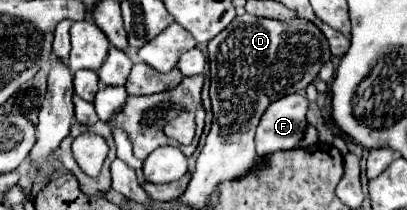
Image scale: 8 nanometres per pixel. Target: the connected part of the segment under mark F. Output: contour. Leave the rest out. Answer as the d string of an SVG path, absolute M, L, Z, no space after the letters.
M302 94L284 96L272 102L272 106L268 106L262 114L256 128L258 156L266 156L276 150L296 148L302 142L304 130L308 126L306 112L308 100Z

